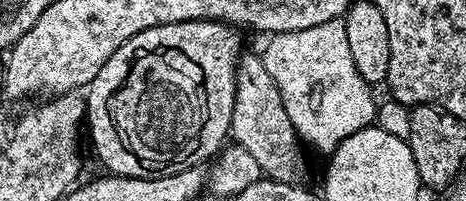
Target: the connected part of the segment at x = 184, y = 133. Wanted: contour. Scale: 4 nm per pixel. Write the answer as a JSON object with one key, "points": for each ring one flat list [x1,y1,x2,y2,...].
{"points":[[197,19,187,23,156,25,136,33,131,39,124,41,124,45,120,45,120,49,116,49,116,53,112,53,112,57,108,57,108,61,104,61,100,73,96,73,96,77,88,84,84,98,90,139,94,142,95,153,102,158,103,165,107,167,105,170,109,174,127,175,130,179,153,179,156,175,178,175,184,169,197,167,213,160,221,152,230,135,232,109,236,101,238,60,244,54,242,35,243,32,239,28,231,27,229,23,219,23,217,19]]}

